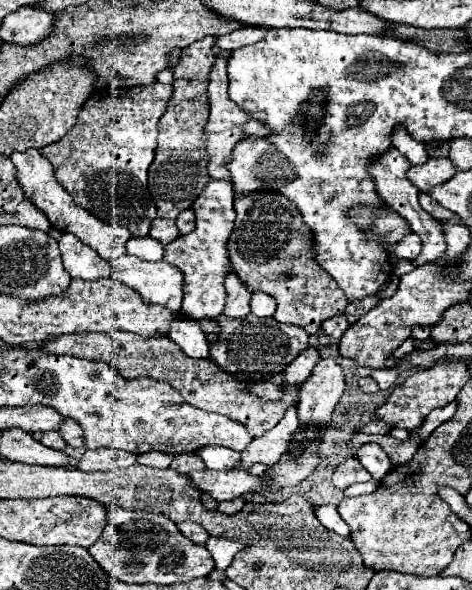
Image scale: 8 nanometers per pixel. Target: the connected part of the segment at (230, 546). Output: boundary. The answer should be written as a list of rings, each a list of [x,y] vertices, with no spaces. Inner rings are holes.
[[[210,537],[206,541],[206,549],[212,553],[214,561],[216,561],[216,569],[224,571],[228,567],[228,561],[232,561],[232,557],[242,551],[246,547],[244,541],[226,541],[226,539],[218,539],[218,537]]]

